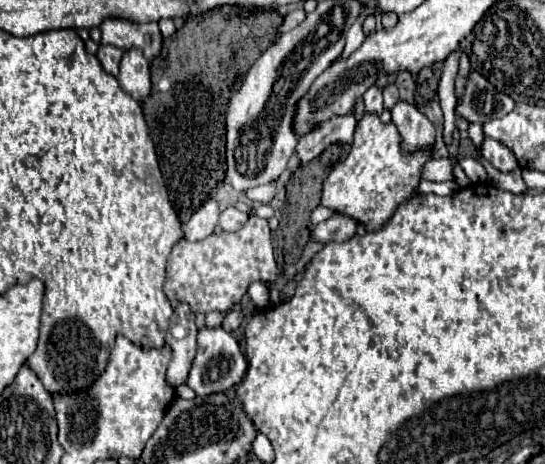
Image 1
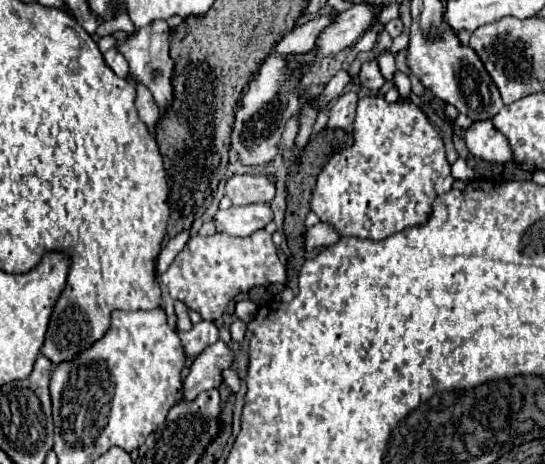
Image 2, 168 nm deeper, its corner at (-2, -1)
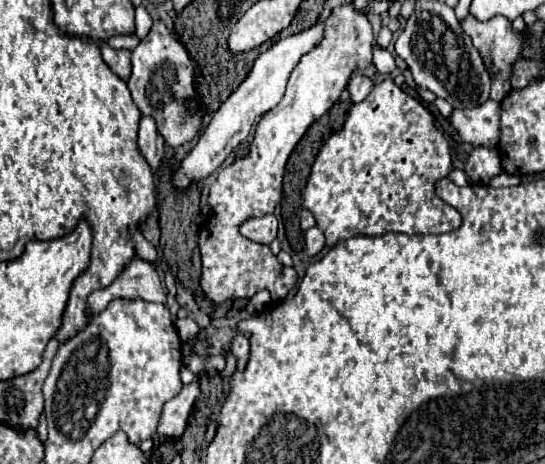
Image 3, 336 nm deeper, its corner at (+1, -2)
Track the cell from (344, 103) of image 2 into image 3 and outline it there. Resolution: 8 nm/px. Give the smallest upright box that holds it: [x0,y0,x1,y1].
[349,75,373,103]

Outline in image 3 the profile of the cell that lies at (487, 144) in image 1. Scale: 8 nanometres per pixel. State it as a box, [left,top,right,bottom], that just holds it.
[449,101,501,147]

